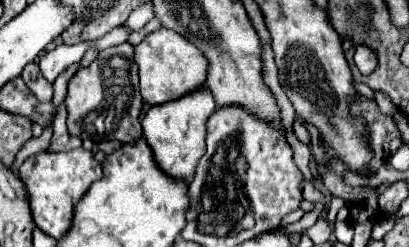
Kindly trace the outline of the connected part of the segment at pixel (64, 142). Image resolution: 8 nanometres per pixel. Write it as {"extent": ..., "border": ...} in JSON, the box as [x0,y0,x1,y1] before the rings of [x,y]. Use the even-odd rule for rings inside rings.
{"extent":[48,102,82,150],"border":[[[62,102],[58,106],[58,114],[54,118],[54,136],[52,136],[52,142],[50,142],[50,148],[48,150],[72,150],[72,148],[80,148],[82,146],[82,140],[76,138],[76,136],[70,136],[68,130],[66,130],[66,118],[68,118],[68,108],[66,104]]]}

